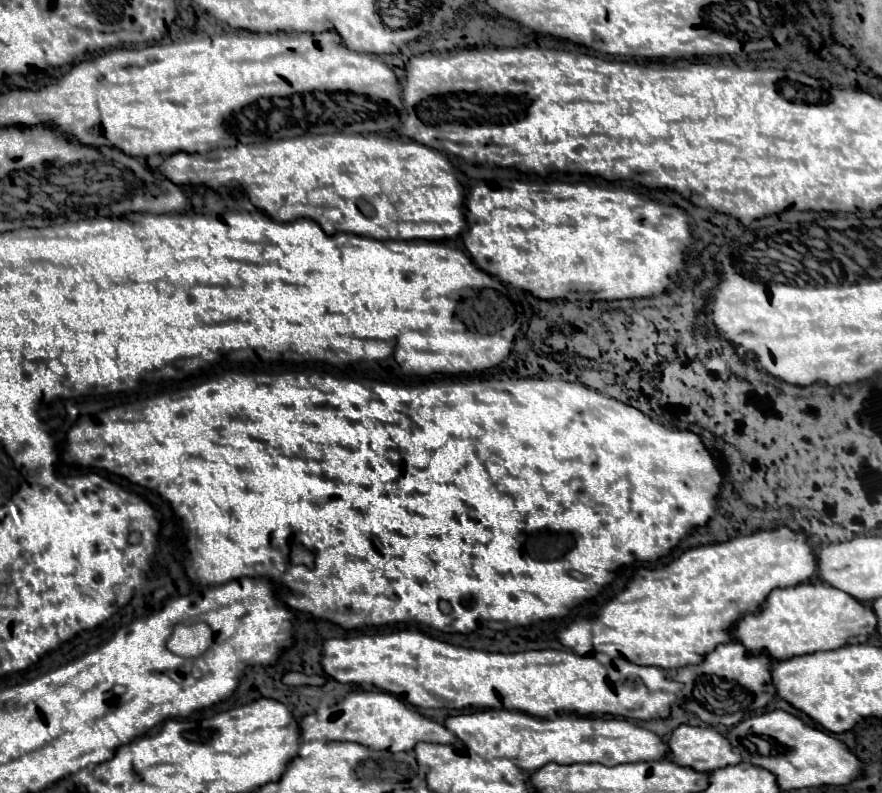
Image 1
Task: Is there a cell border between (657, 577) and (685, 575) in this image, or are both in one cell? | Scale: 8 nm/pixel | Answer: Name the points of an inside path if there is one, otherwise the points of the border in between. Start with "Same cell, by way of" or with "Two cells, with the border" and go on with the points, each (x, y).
Same cell, by way of (667, 572), (680, 568)

